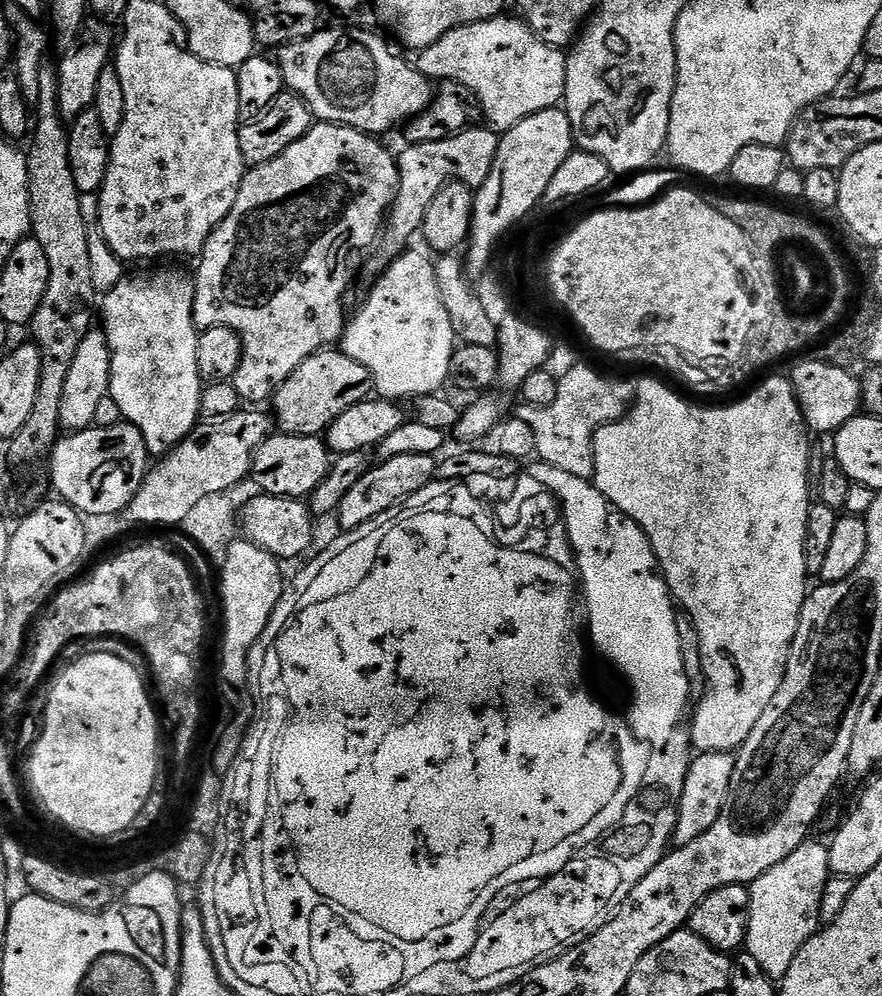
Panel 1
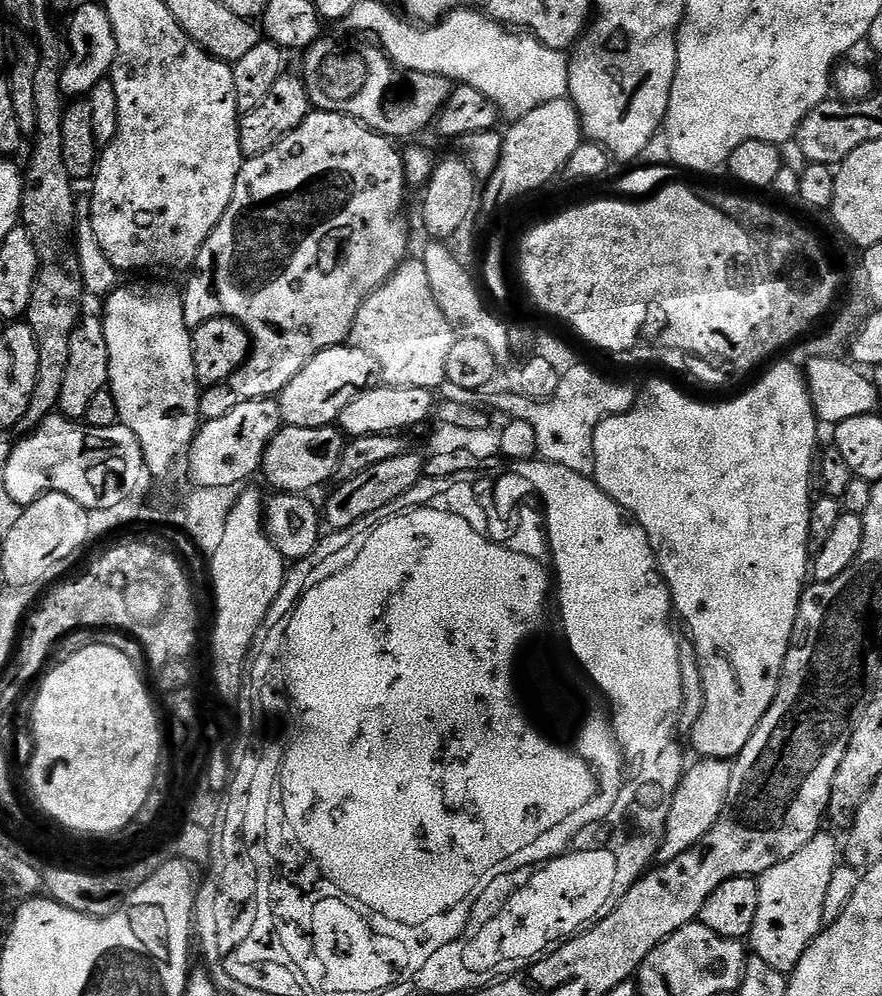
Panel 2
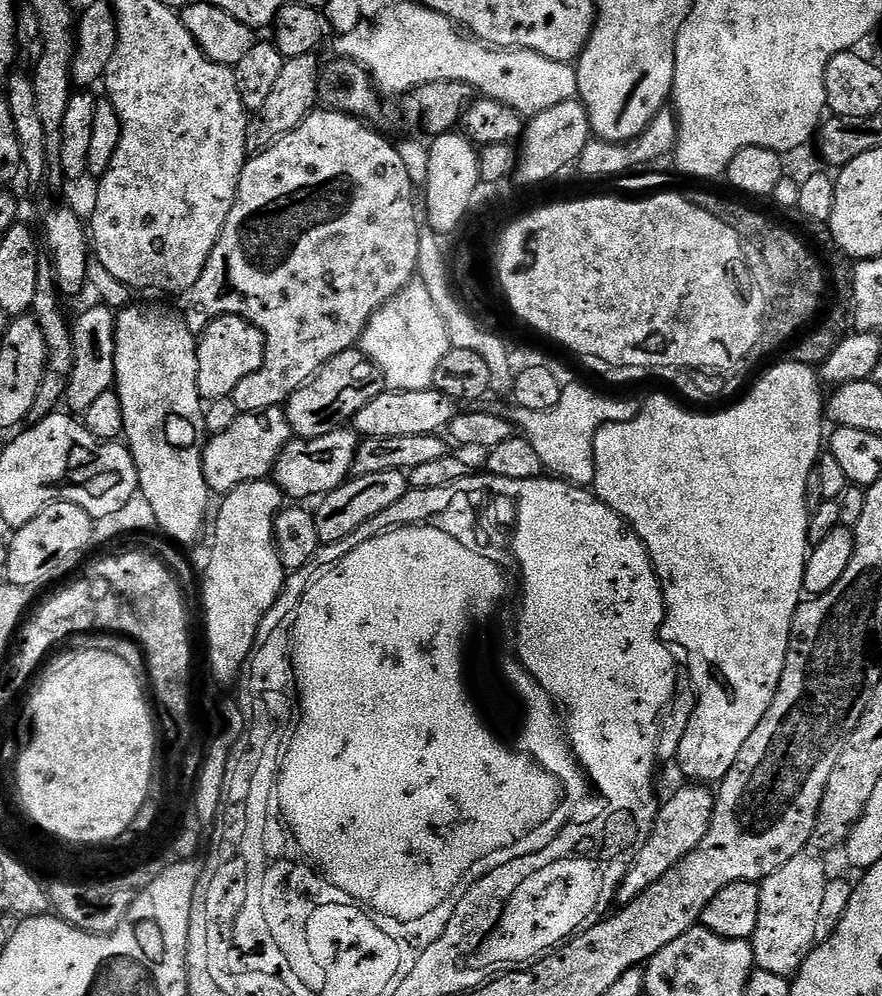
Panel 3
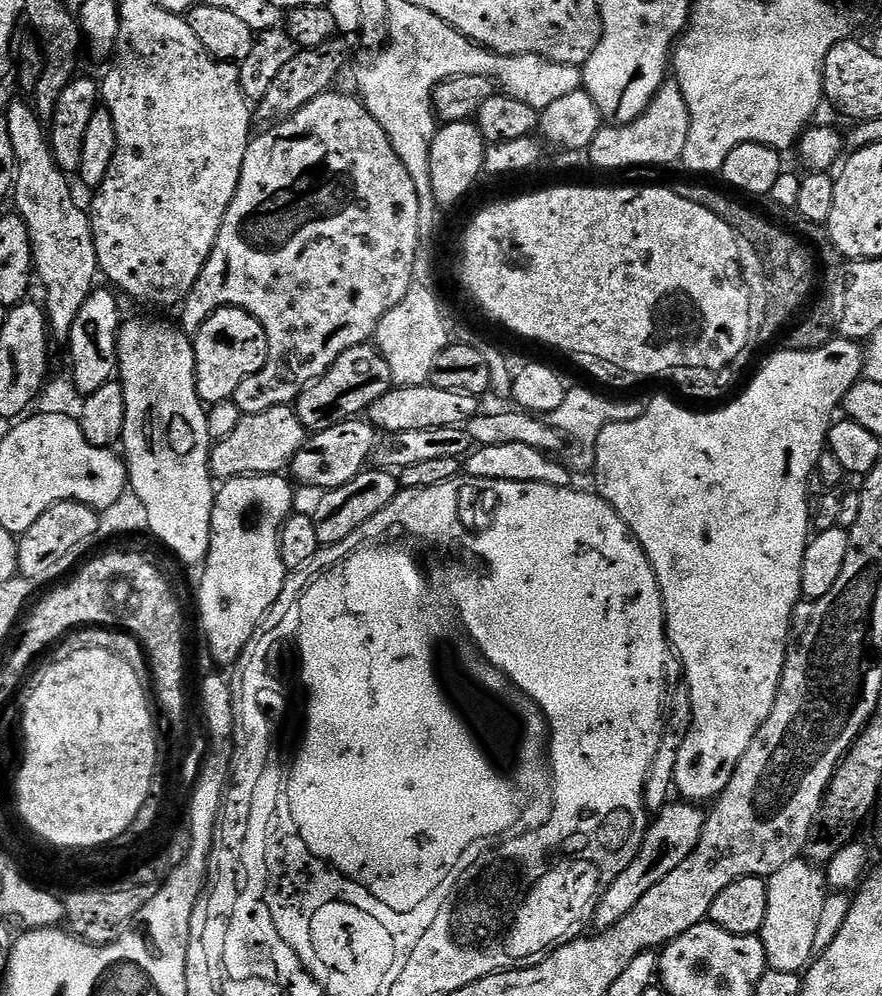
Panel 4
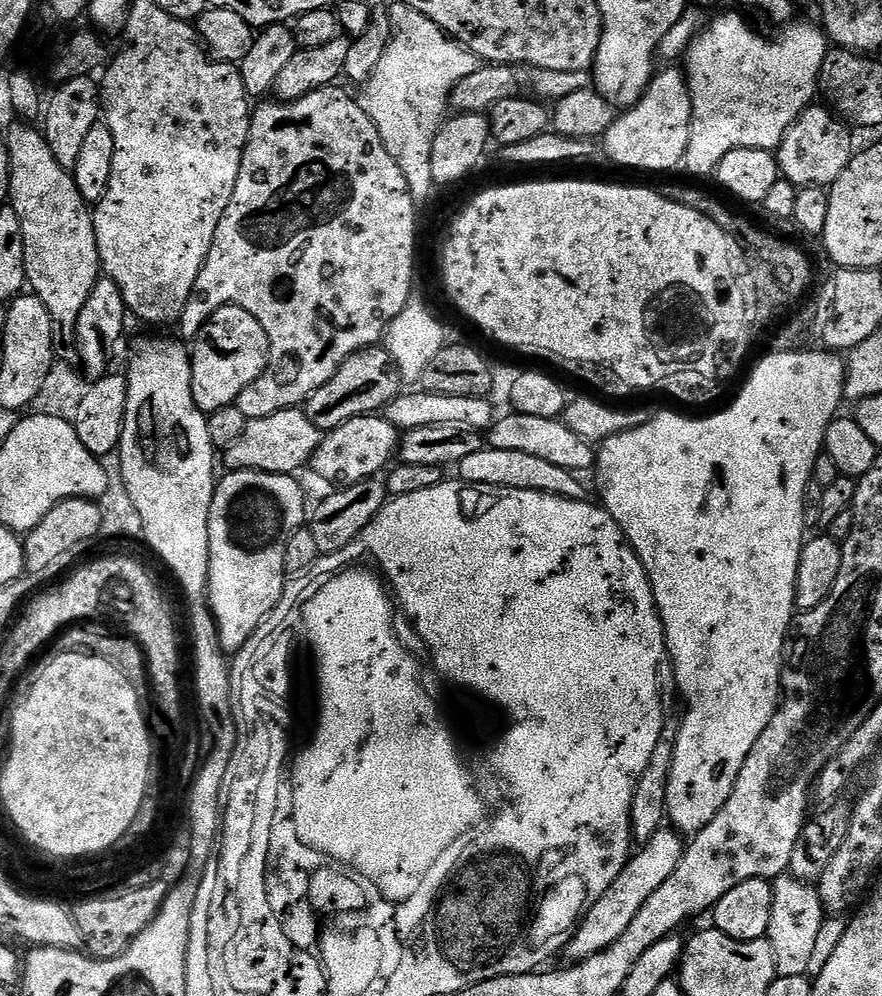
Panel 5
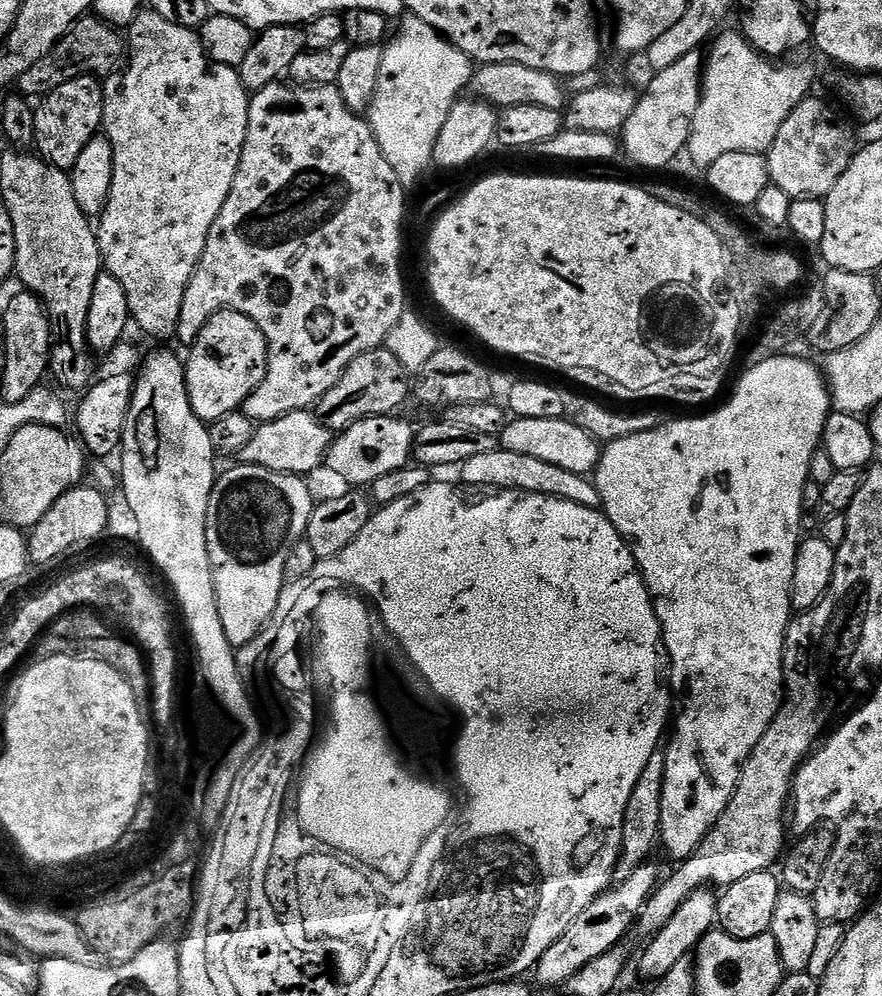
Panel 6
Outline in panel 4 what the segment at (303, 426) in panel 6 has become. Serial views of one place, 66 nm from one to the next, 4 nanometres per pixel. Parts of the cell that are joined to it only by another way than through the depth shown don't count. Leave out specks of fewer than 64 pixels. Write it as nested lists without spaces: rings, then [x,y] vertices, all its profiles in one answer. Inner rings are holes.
[[[292,406],[271,408],[262,414],[241,415],[230,438],[215,441],[210,453],[212,475],[217,481],[233,480],[236,476],[275,476],[283,473],[302,450],[306,429]]]

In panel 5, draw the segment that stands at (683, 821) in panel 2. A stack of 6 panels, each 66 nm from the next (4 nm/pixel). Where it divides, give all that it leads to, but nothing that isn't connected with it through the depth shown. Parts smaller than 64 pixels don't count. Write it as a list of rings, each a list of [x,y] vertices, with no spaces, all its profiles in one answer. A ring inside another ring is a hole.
[[[660,826],[650,839],[646,840],[629,857],[627,866],[616,873],[615,880],[600,892],[581,915],[575,932],[571,935],[571,950],[575,959],[584,959],[608,948],[628,929],[629,923],[637,916],[638,909],[646,898],[662,884],[677,868],[684,855],[685,845],[681,835],[670,826]]]

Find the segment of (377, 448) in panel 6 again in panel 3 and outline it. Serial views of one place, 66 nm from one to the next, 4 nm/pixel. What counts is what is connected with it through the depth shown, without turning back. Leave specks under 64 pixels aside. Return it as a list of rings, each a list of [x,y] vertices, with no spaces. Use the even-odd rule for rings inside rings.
[[[351,427],[335,428],[330,434],[322,434],[322,438],[301,440],[293,438],[276,459],[274,483],[285,497],[296,502],[308,502],[311,496],[323,498],[334,489],[339,488],[345,480],[352,476],[354,454],[358,450],[361,437]]]

